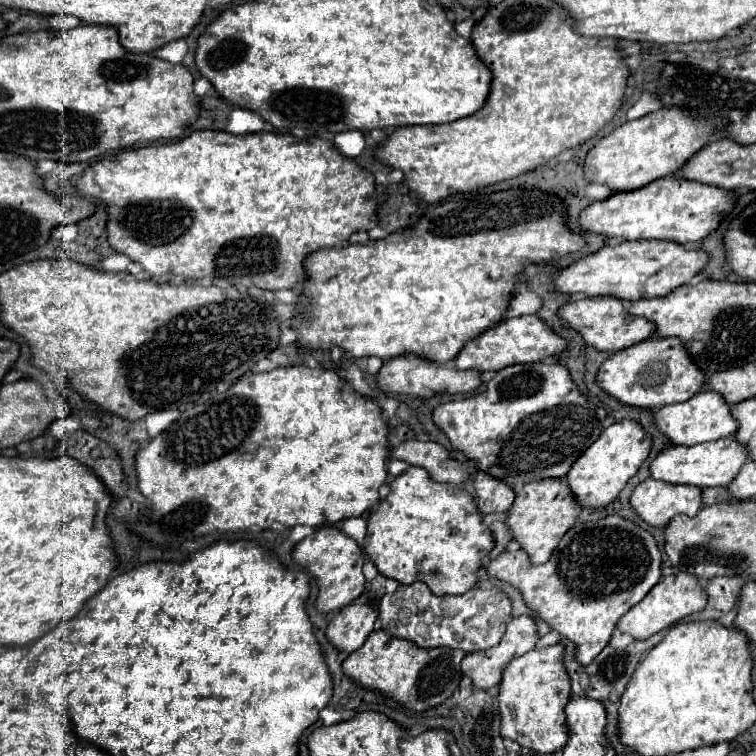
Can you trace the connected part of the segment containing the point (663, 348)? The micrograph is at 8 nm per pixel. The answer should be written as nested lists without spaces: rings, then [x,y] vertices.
[[[644,340],[614,352],[598,368],[596,384],[626,406],[638,408],[662,408],[666,404],[686,402],[704,386],[704,372],[700,372],[688,356],[684,356],[684,344],[680,340]]]

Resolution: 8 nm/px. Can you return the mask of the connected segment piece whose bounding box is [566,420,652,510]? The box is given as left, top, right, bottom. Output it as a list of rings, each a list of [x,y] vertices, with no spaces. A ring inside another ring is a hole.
[[[622,420],[602,430],[598,440],[590,444],[586,452],[580,454],[580,458],[572,464],[566,476],[566,484],[572,490],[574,500],[582,508],[590,508],[590,510],[606,508],[612,500],[618,498],[620,490],[638,472],[640,464],[648,458],[650,444],[652,444],[650,436],[646,436],[640,424],[636,424],[634,420]]]

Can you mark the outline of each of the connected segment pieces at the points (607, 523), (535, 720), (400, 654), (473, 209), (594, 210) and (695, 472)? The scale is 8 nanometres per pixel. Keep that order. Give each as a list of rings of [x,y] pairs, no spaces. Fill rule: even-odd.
[[[606,516],[602,520],[580,522],[572,526],[554,548],[546,564],[528,564],[524,550],[502,552],[486,566],[486,574],[494,580],[502,580],[518,588],[526,606],[536,612],[550,626],[550,630],[556,630],[562,638],[568,638],[576,646],[576,662],[588,666],[608,644],[616,622],[656,586],[660,580],[660,566],[662,554],[658,552],[652,534],[632,522],[622,520],[620,516]]]
[[[554,644],[540,650],[530,650],[504,666],[498,712],[500,712],[500,734],[506,740],[528,748],[534,754],[552,754],[566,746],[568,730],[564,706],[570,700],[570,678],[562,664],[564,646]]]
[[[382,630],[372,632],[362,648],[352,652],[344,662],[344,676],[354,680],[364,690],[374,690],[382,696],[392,698],[412,712],[426,712],[428,708],[440,706],[460,684],[462,672],[460,662],[466,654],[452,648],[432,648],[428,652],[420,652],[420,648],[412,648],[408,640],[390,640],[390,636]]]
[[[510,188],[510,190],[502,190],[502,192],[484,192],[484,190],[474,190],[468,194],[458,194],[458,200],[448,200],[444,204],[432,206],[426,216],[422,216],[412,232],[408,234],[390,234],[382,240],[374,240],[368,244],[346,244],[346,246],[334,246],[334,248],[322,248],[312,252],[310,256],[306,256],[304,260],[304,272],[306,278],[302,282],[302,292],[306,302],[300,306],[300,314],[294,314],[290,320],[290,328],[296,332],[298,340],[296,346],[298,348],[306,348],[306,350],[320,350],[320,348],[342,348],[348,354],[352,354],[354,358],[370,358],[376,356],[380,360],[388,360],[388,358],[396,358],[396,356],[404,356],[404,354],[414,354],[422,360],[430,360],[436,364],[446,364],[448,360],[454,360],[456,354],[460,352],[462,344],[466,344],[468,340],[476,338],[480,332],[488,330],[490,326],[496,326],[508,306],[510,300],[510,292],[514,286],[514,278],[516,274],[522,272],[522,264],[526,260],[530,262],[548,262],[548,260],[558,260],[560,256],[566,256],[568,252],[580,250],[584,246],[584,240],[578,234],[570,234],[564,226],[564,210],[562,204],[542,192],[542,190],[522,190],[522,188]]]
[[[680,174],[654,180],[638,190],[618,192],[602,202],[592,202],[580,212],[582,230],[620,240],[670,240],[678,244],[700,242],[718,228],[718,222],[732,210],[730,192],[680,178]]]
[[[734,436],[704,442],[698,446],[670,446],[662,450],[650,464],[650,476],[668,484],[684,484],[696,488],[710,488],[710,486],[728,486],[734,476],[740,472],[746,460],[746,450],[742,444],[734,440]]]

